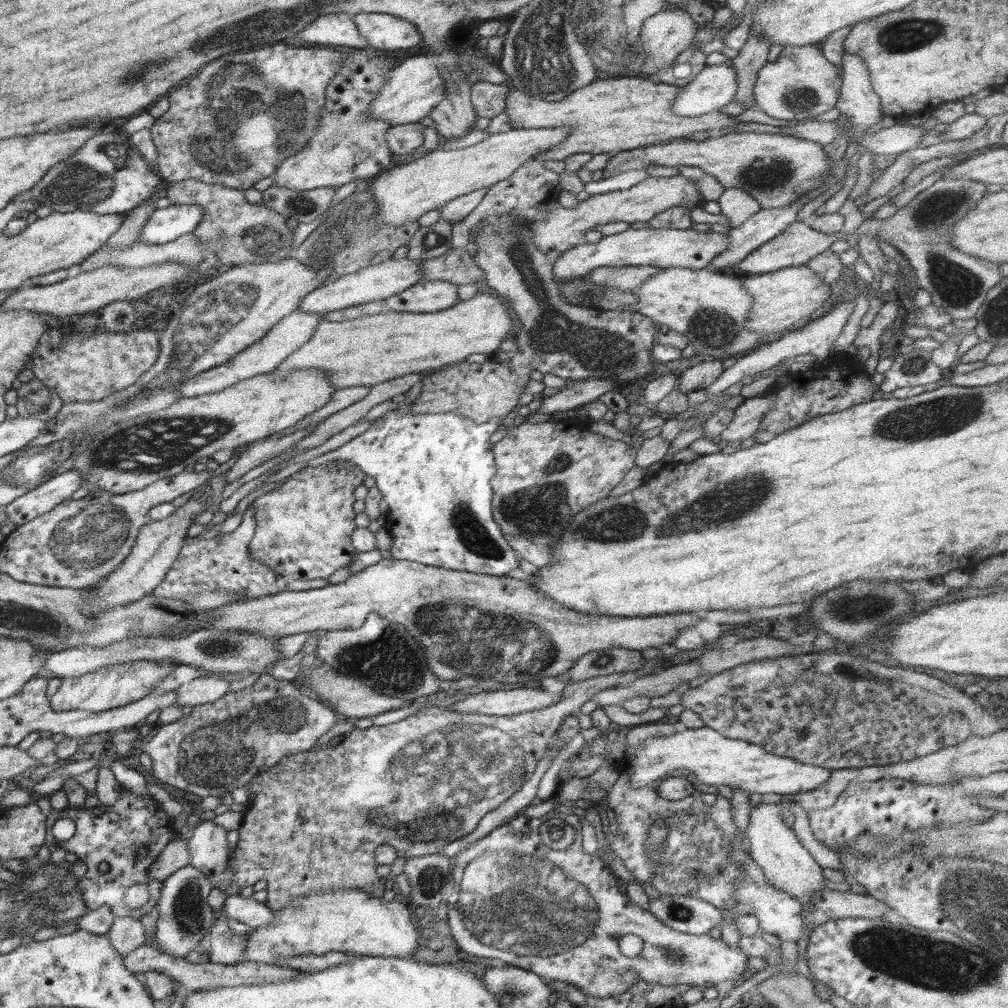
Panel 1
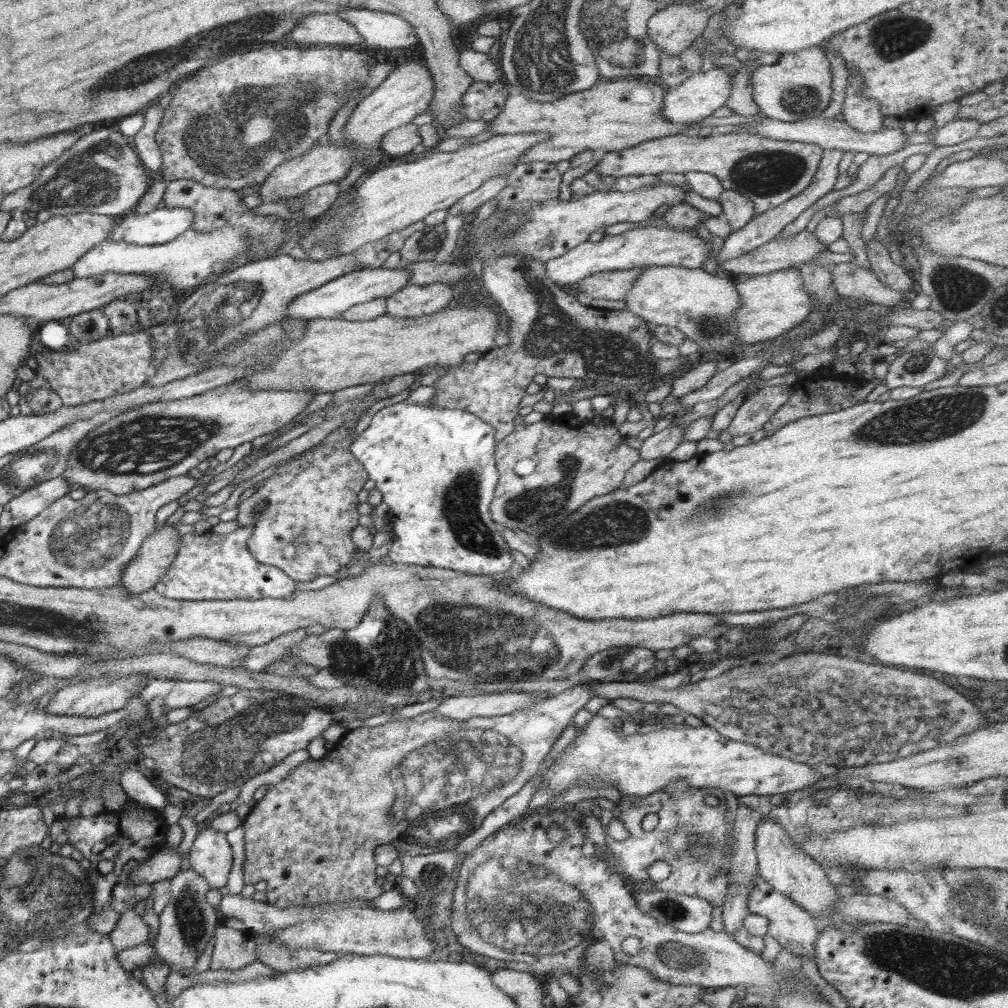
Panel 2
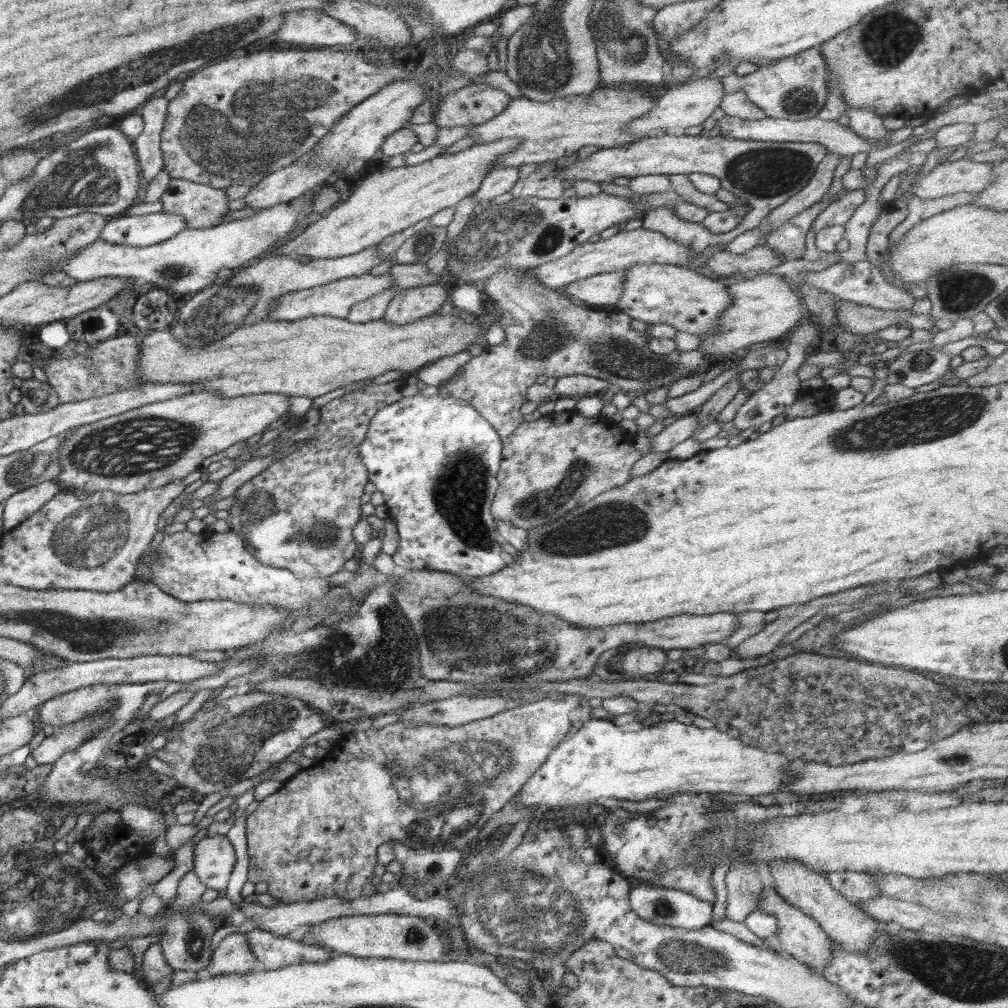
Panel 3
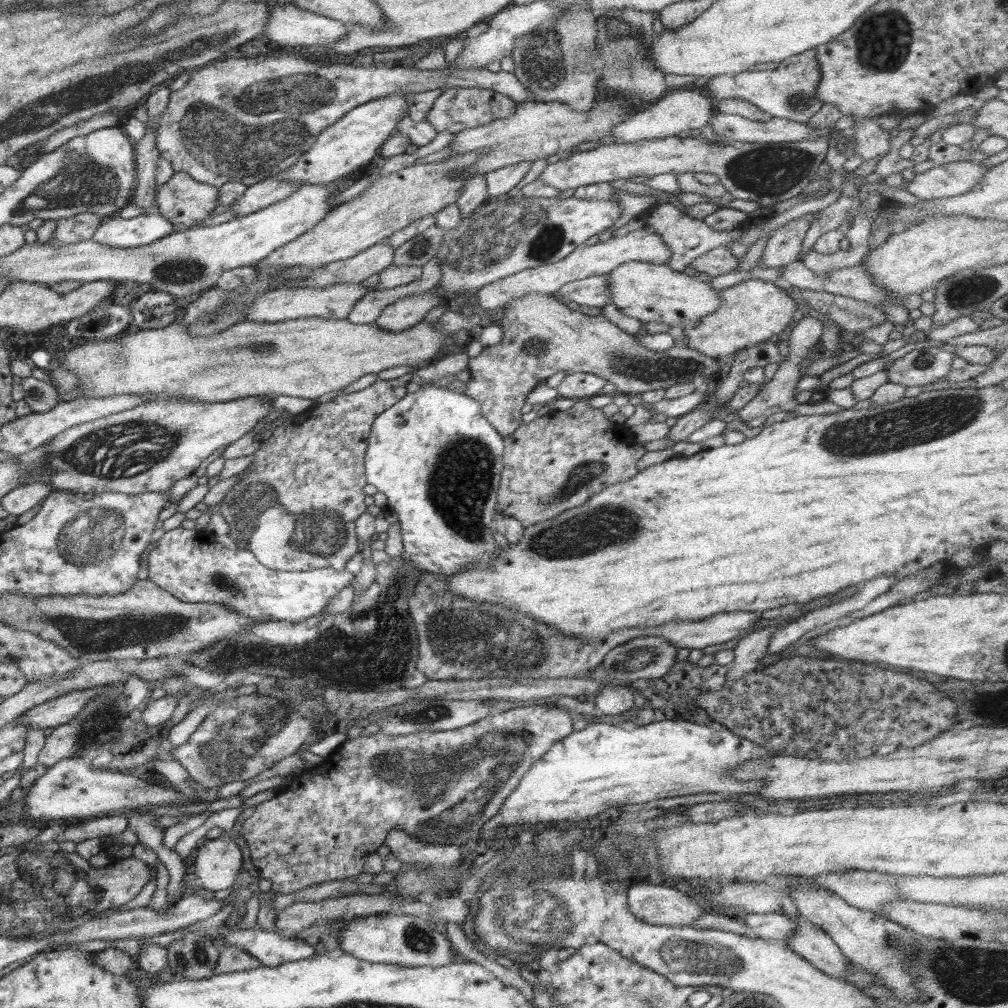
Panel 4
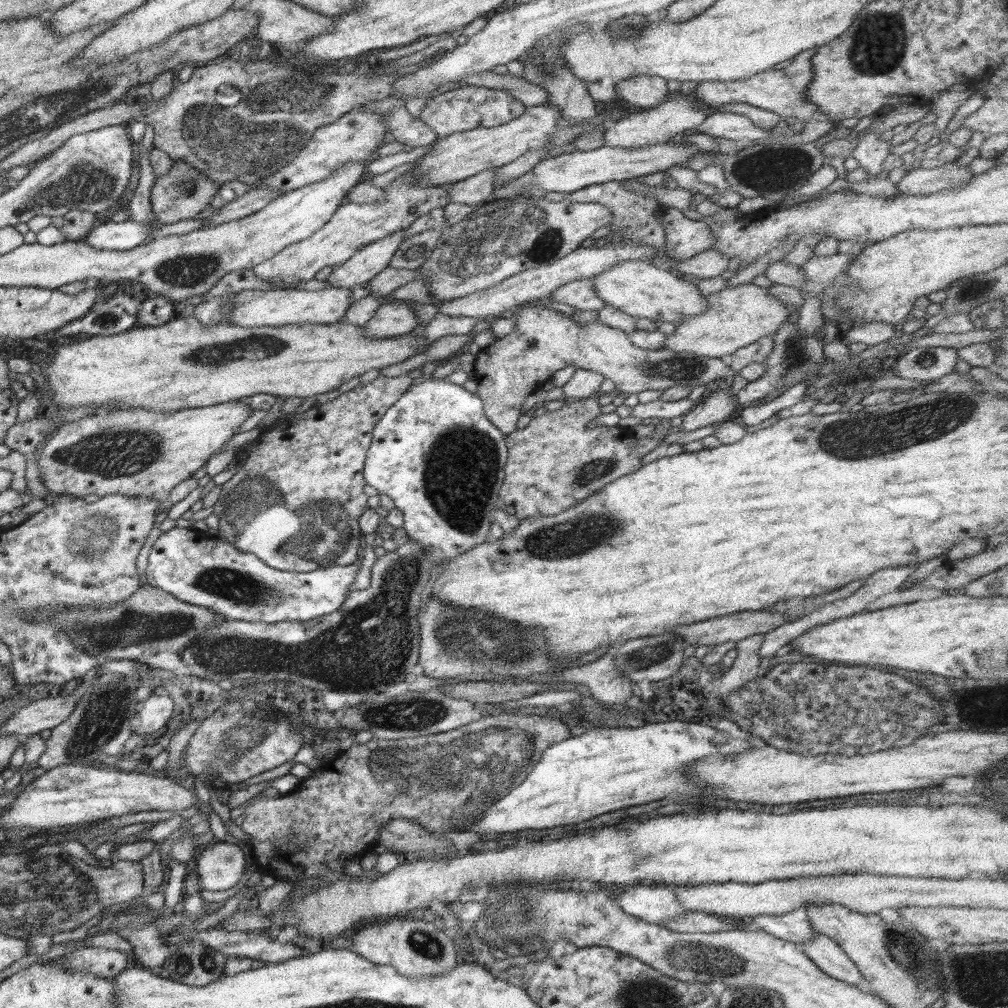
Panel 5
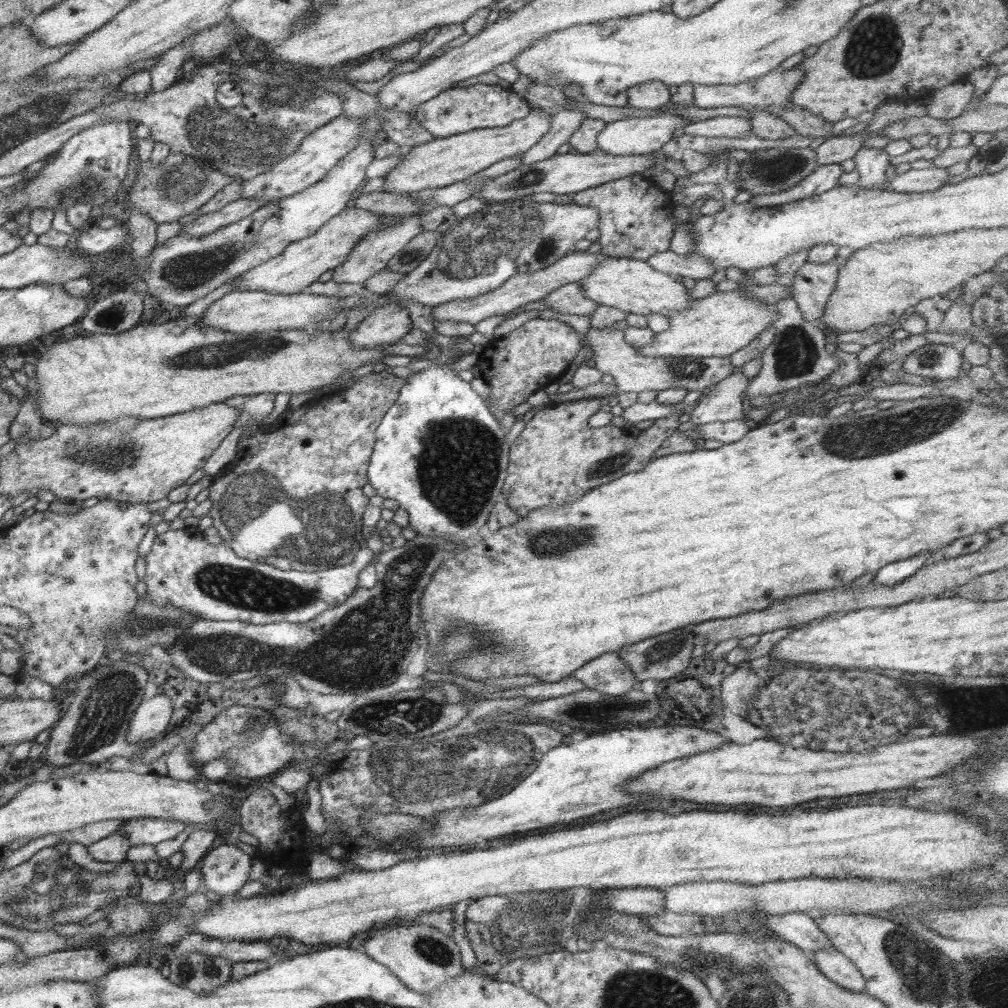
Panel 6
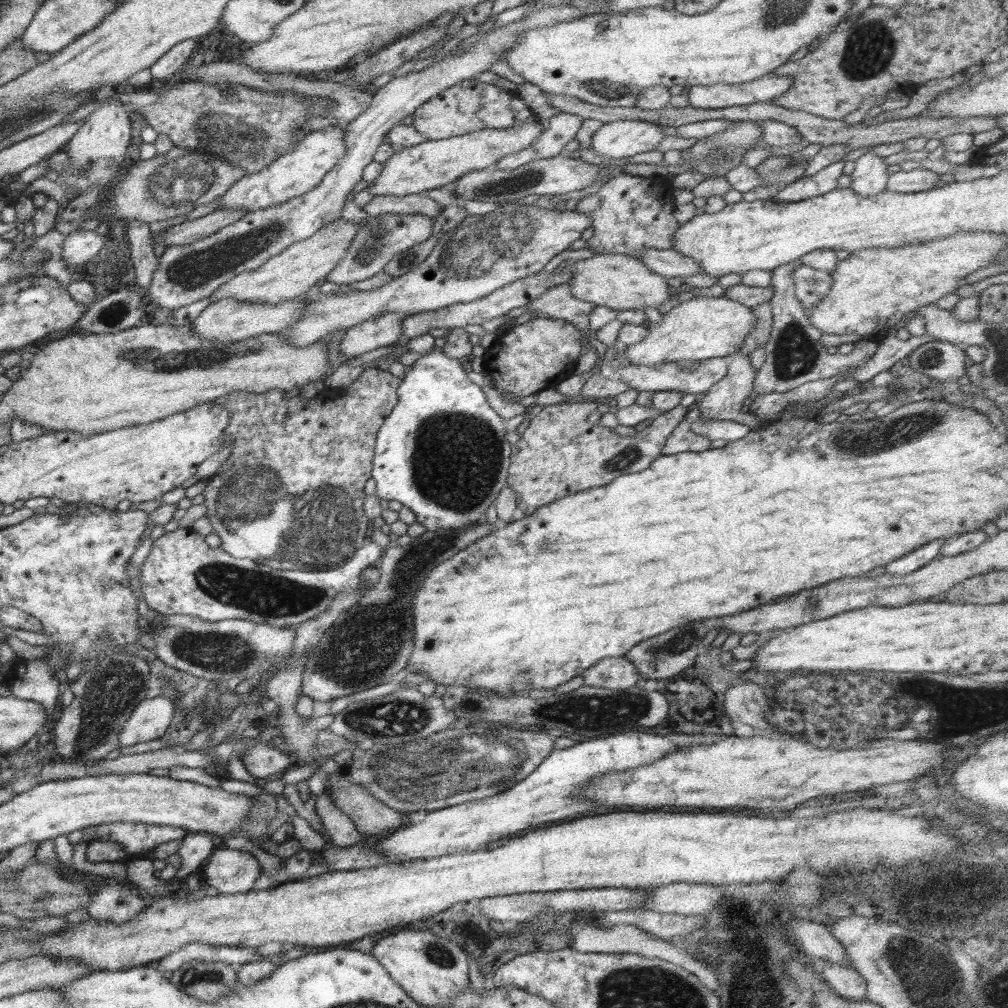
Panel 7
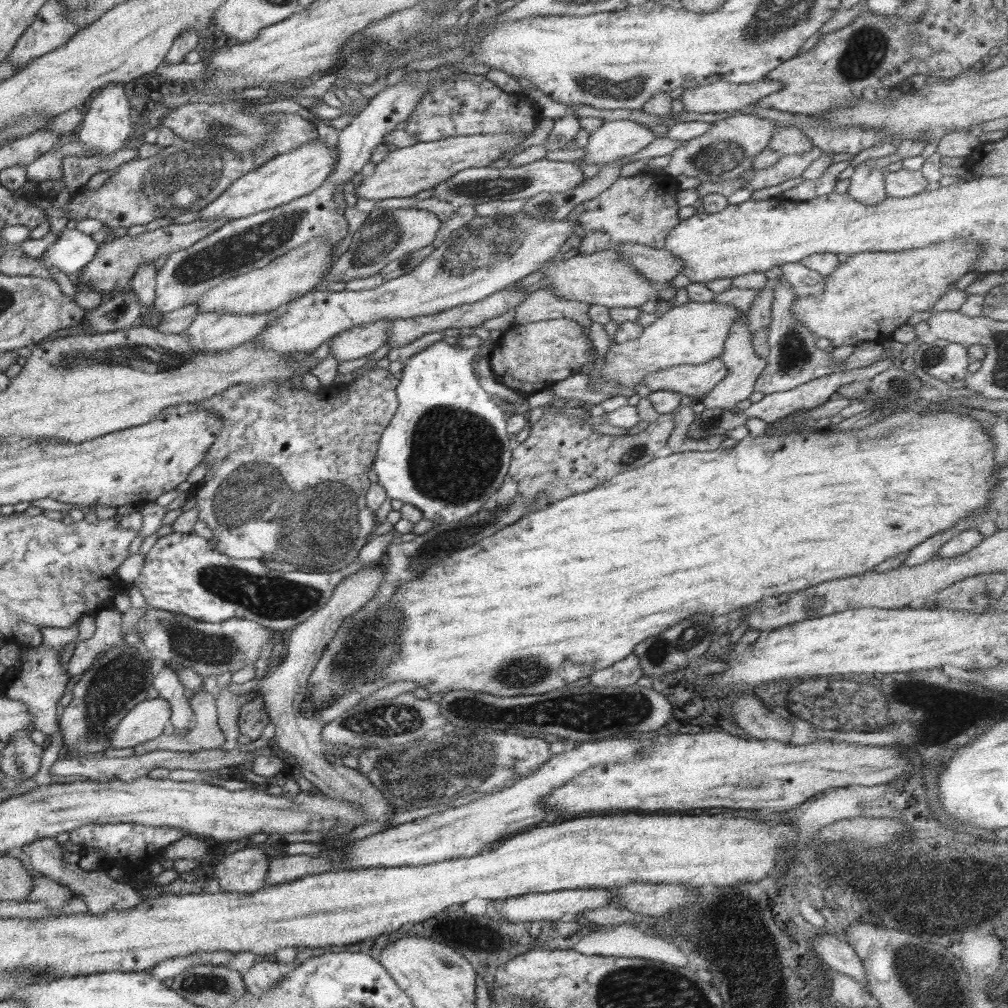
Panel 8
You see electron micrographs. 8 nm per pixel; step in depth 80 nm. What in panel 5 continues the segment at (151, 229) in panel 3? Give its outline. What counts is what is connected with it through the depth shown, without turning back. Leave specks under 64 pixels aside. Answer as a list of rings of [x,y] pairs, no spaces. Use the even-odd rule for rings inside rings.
[[[102,219],[84,238],[91,247],[102,250],[130,250],[149,238],[151,228],[144,223],[126,219],[123,222]]]

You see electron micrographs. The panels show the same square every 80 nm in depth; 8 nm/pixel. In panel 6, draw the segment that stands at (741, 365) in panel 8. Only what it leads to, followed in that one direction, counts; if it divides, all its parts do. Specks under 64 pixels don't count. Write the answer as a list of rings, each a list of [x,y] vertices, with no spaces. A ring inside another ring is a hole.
[[[733,367],[733,373],[727,376],[721,382],[718,382],[714,388],[705,391],[698,404],[690,414],[692,424],[710,424],[711,422],[726,422],[729,420],[741,420],[747,422],[746,407],[748,406],[745,394],[750,378],[743,372],[742,367]]]

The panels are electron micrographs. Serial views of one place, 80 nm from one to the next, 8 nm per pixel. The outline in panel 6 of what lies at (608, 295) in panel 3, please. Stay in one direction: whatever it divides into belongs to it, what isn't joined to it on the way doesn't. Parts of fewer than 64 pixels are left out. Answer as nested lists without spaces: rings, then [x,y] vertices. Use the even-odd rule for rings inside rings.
[[[577,282],[563,284],[543,298],[542,303],[552,306],[551,310],[558,310],[562,314],[591,316],[599,305],[590,300]]]

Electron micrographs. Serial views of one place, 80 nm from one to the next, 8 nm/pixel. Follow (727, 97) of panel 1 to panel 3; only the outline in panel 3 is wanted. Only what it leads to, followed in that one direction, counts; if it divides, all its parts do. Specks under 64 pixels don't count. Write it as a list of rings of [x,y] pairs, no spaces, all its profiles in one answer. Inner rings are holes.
[[[702,77],[680,83],[676,88],[670,88],[662,96],[658,96],[650,112],[642,115],[640,119],[628,123],[623,129],[629,135],[642,138],[666,135],[666,132],[676,130],[676,128],[686,129],[704,124],[714,110],[720,106],[724,95],[723,84],[718,77]]]

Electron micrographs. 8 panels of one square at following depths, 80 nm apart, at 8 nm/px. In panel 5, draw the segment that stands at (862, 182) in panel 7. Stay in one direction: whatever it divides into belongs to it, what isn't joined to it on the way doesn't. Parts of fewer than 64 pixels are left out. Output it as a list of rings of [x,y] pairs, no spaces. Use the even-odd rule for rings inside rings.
[[[868,131],[860,135],[856,148],[853,148],[851,156],[858,160],[858,164],[869,172],[870,178],[883,171],[883,162],[891,153],[890,143],[885,143],[879,138],[880,132]]]

